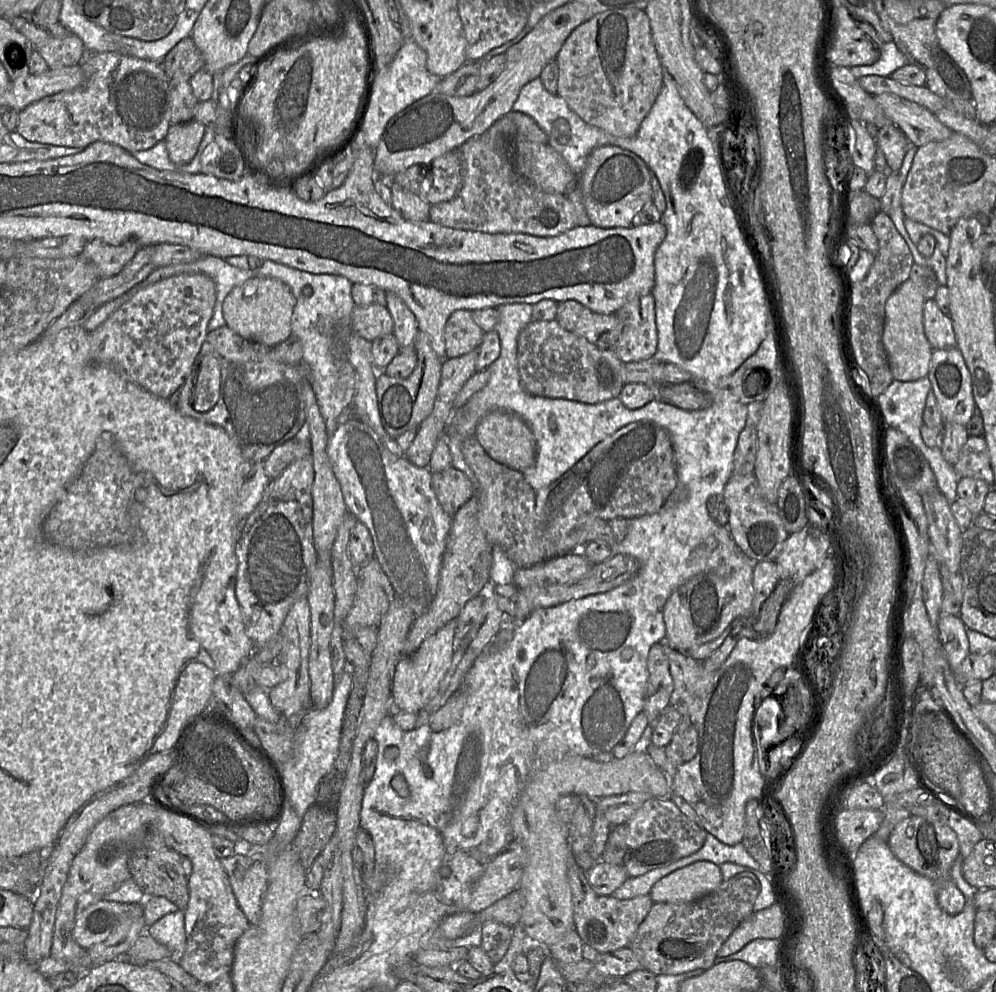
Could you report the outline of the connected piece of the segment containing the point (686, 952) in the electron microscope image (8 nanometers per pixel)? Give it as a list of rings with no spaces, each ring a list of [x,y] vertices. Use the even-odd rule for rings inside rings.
[[[751,872],[739,873],[711,893],[689,903],[654,903],[640,924],[629,948],[645,970],[655,975],[677,975],[696,969],[708,970],[722,944],[753,912],[760,883]]]

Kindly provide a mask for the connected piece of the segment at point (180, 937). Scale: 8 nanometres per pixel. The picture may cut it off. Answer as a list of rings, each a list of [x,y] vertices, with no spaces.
[[[185,910],[168,913],[148,928],[149,934],[170,951],[170,959],[180,963],[187,947]]]

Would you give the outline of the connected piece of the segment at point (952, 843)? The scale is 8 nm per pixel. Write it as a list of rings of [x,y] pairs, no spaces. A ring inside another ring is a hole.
[[[911,815],[894,827],[888,844],[901,862],[937,883],[937,901],[942,910],[950,915],[962,912],[968,900],[950,878],[950,869],[960,855],[958,837],[950,827],[940,822]]]

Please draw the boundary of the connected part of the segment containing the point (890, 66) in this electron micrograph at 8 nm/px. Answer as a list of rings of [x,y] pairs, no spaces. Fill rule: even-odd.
[[[892,41],[883,43],[881,56],[874,64],[854,66],[849,69],[851,74],[856,79],[868,75],[890,77],[894,71],[907,65],[908,63],[908,59],[902,54],[897,45]]]

